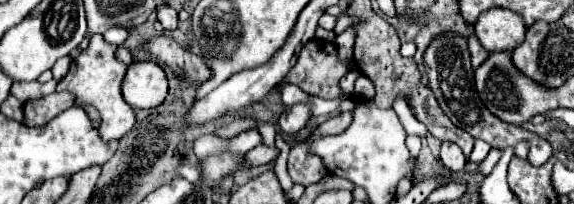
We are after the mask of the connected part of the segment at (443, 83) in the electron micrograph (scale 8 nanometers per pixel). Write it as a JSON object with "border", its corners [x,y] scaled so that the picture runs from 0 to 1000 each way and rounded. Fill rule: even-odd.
{"border":[[[768,162],[768,172],[761,172],[747,211],[747,230],[740,240],[740,260],[737,260],[737,319],[740,319],[744,387],[747,387],[747,436],[758,456],[758,475],[765,495],[765,525],[772,534],[772,554],[800,632],[821,652],[828,681],[848,691],[855,721],[873,730],[873,740],[880,721],[897,721],[908,681],[918,681],[925,701],[918,779],[932,819],[943,819],[943,809],[949,809],[960,779],[963,730],[960,730],[956,691],[949,691],[939,662],[929,662],[929,652],[908,632],[904,613],[887,613],[887,603],[866,583],[838,505],[838,485],[831,466],[831,436],[828,436],[828,397],[824,397],[824,328],[821,328],[821,299],[817,299],[814,181],[807,181],[800,162]]]}

